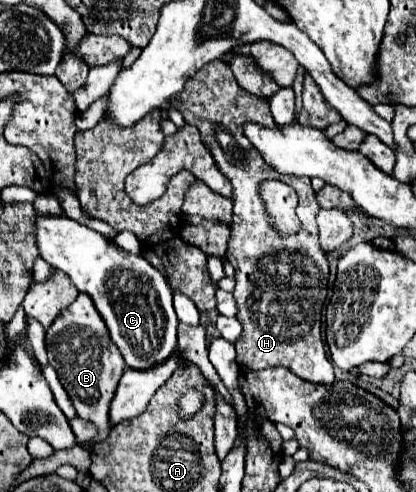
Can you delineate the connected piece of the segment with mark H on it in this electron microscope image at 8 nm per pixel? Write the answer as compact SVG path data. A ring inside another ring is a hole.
M212 60L212 64L204 64L192 80L184 86L184 92L180 96L172 98L170 104L178 108L184 116L184 120L200 130L200 136L210 148L212 158L216 160L216 166L224 176L232 182L232 236L230 236L230 246L226 258L230 264L236 268L236 288L234 288L234 298L238 302L238 320L242 324L242 334L234 342L236 346L236 360L238 366L244 370L264 370L264 368L276 368L276 366L286 366L288 370L296 372L296 376L314 382L314 384L334 384L336 376L332 372L332 364L326 360L326 352L322 346L320 338L320 322L322 322L322 306L326 300L328 292L328 262L326 254L322 252L318 244L318 226L316 226L316 214L320 210L318 200L314 196L314 190L310 186L308 178L296 178L296 176L282 176L274 172L262 156L256 152L256 148L248 142L246 136L242 136L242 122L244 120L268 120L268 128L274 128L274 120L270 114L268 100L250 96L244 88L236 84L236 78L226 62ZM262 180L280 180L296 188L298 194L298 218L300 218L300 228L294 236L282 236L274 232L270 222L266 220L266 212L262 208L262 198L258 194L258 186Z

